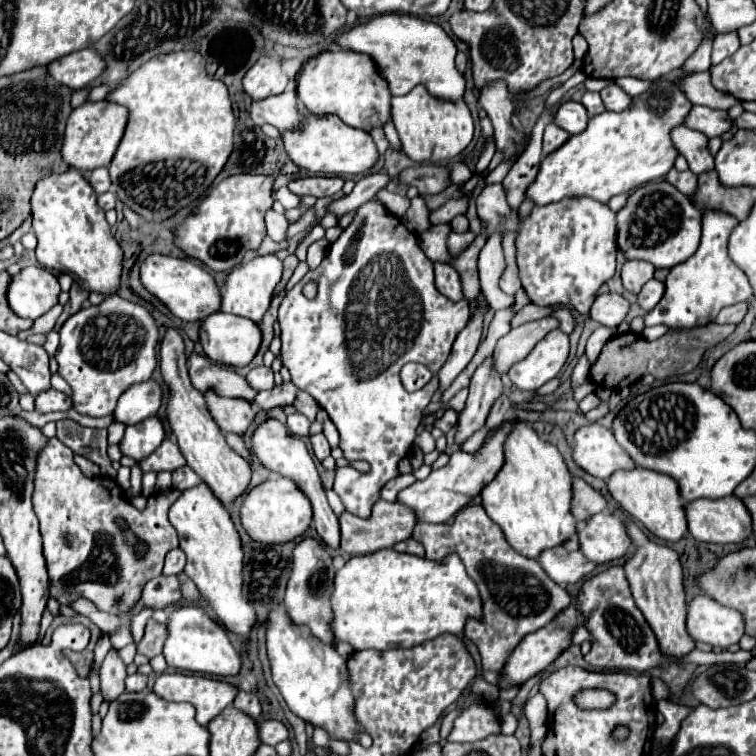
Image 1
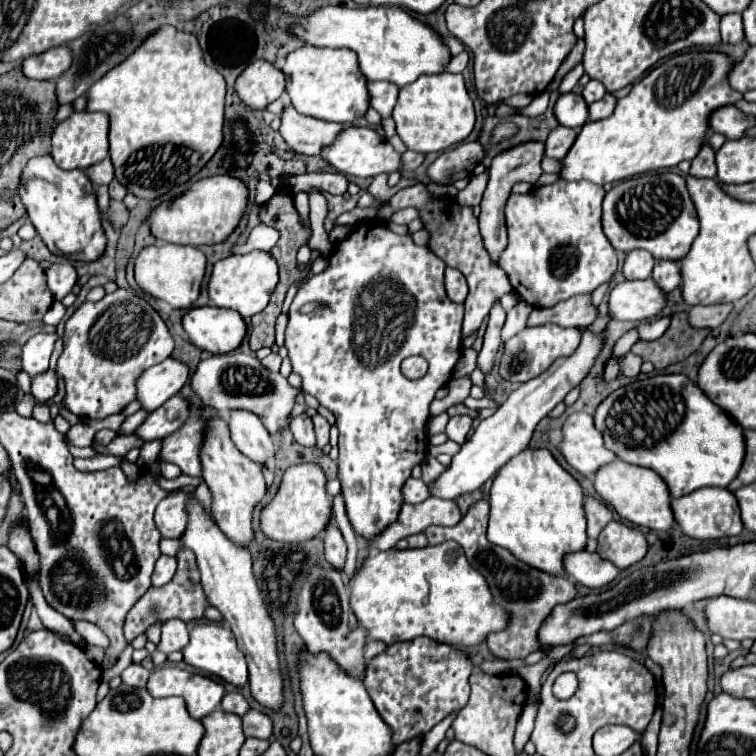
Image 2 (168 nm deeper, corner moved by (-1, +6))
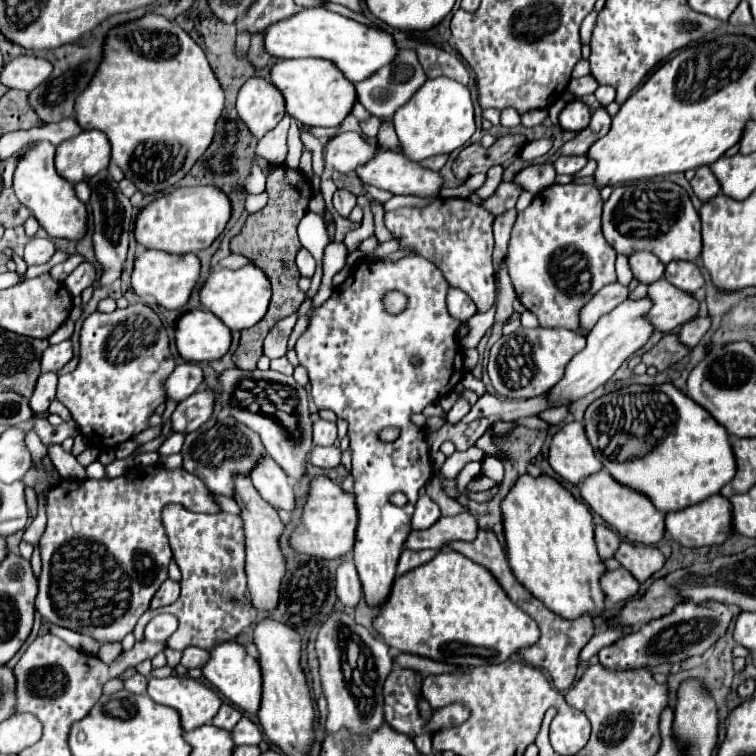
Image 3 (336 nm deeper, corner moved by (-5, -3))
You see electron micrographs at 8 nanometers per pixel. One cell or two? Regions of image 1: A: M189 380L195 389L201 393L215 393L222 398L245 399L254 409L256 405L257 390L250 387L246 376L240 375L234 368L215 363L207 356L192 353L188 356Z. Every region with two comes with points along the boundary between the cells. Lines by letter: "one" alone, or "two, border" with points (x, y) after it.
A: one

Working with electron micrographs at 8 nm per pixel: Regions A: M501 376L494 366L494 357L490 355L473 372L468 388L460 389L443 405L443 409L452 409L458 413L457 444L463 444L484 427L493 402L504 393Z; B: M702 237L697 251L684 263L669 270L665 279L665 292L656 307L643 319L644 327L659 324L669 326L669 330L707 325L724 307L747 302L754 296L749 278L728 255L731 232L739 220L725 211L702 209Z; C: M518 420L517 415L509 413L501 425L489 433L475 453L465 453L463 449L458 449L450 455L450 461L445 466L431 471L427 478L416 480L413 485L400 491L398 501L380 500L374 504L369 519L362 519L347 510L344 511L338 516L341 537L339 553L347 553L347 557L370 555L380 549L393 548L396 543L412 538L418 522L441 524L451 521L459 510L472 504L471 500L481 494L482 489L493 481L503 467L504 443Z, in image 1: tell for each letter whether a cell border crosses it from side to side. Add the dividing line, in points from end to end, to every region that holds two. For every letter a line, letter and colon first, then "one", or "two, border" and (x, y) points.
A: two, border (468, 388), (465, 404), (458, 414)
B: one
C: two, border (397, 501), (406, 505), (416, 515), (418, 521)

